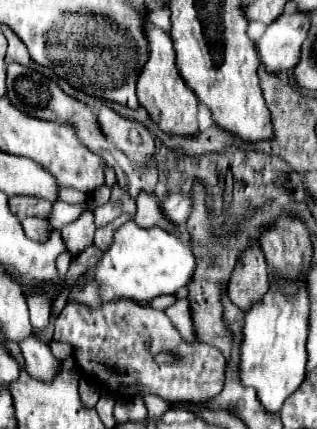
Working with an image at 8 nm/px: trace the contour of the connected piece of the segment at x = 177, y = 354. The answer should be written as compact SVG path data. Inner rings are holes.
M116 302L102 308L66 304L54 326L54 340L68 342L74 348L74 358L82 374L92 376L92 380L110 392L132 392L134 396L154 394L166 402L176 402L208 400L222 390L226 364L222 352L204 342L184 342L164 310L146 310L134 306L134 302ZM124 326L128 326L128 330L124 330ZM144 338L150 338L150 348L144 348ZM160 352L168 352L174 360L164 364L154 362L152 356Z

